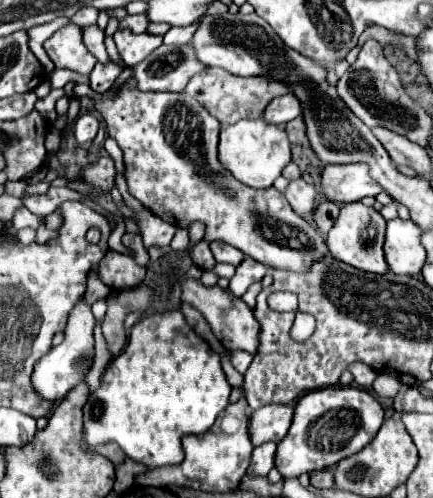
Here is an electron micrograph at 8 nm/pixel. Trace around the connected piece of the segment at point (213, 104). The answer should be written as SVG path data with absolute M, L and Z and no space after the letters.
M223 68L203 70L201 74L193 76L185 88L185 94L199 100L209 110L209 114L215 116L221 124L235 124L237 120L243 120L243 118L257 118L263 114L263 110L267 108L267 104L273 98L287 94L287 92L289 92L289 86L285 86L283 82L261 78L261 76L243 78L243 76L231 74Z

